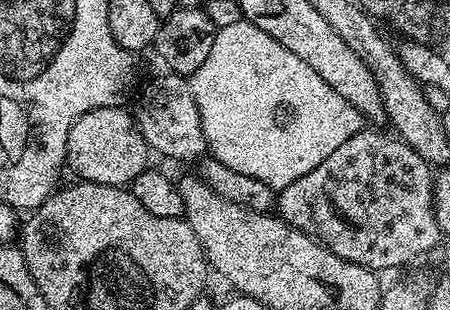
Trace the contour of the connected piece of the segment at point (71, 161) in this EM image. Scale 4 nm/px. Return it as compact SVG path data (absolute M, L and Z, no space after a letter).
M124 106L96 107L73 122L67 137L65 158L68 170L73 170L78 180L125 187L150 166L150 147L145 143L134 116L125 110Z

